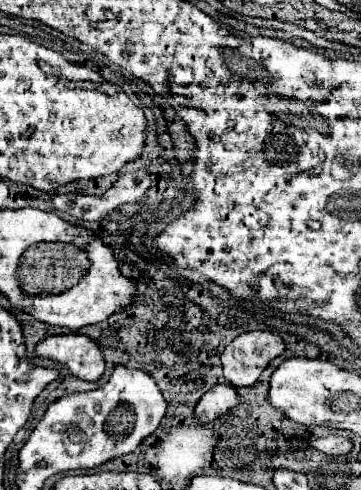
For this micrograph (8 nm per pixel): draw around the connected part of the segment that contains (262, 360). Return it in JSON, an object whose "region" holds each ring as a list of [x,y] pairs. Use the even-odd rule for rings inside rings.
{"region":[[[271,331],[243,333],[233,339],[221,355],[225,379],[235,387],[249,387],[283,351],[285,341]]]}

